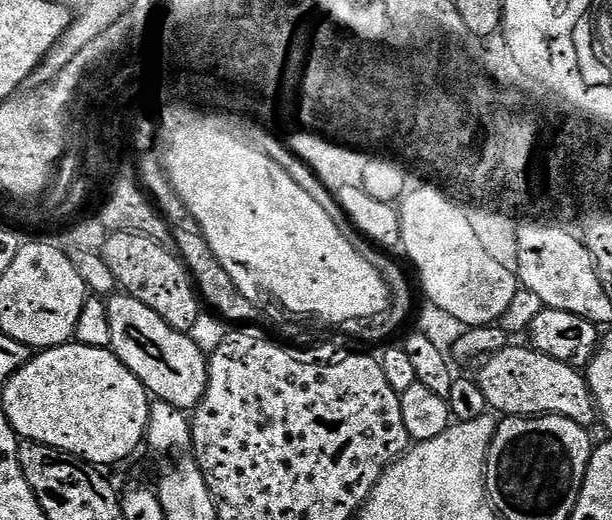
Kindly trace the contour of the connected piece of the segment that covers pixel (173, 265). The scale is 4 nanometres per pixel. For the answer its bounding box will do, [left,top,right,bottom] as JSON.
[100,232,200,334]

